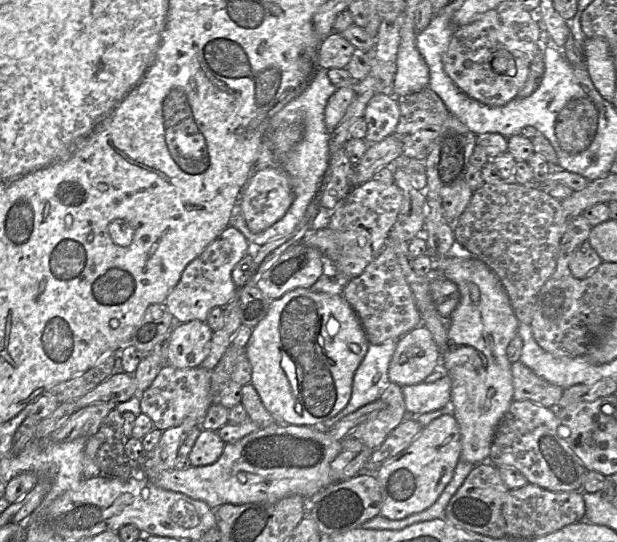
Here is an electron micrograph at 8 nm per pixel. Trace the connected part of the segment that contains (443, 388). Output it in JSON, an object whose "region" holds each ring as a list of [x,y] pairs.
{"region":[[[448,374],[432,383],[402,387],[406,410],[416,415],[432,412],[451,404],[452,380]]]}

